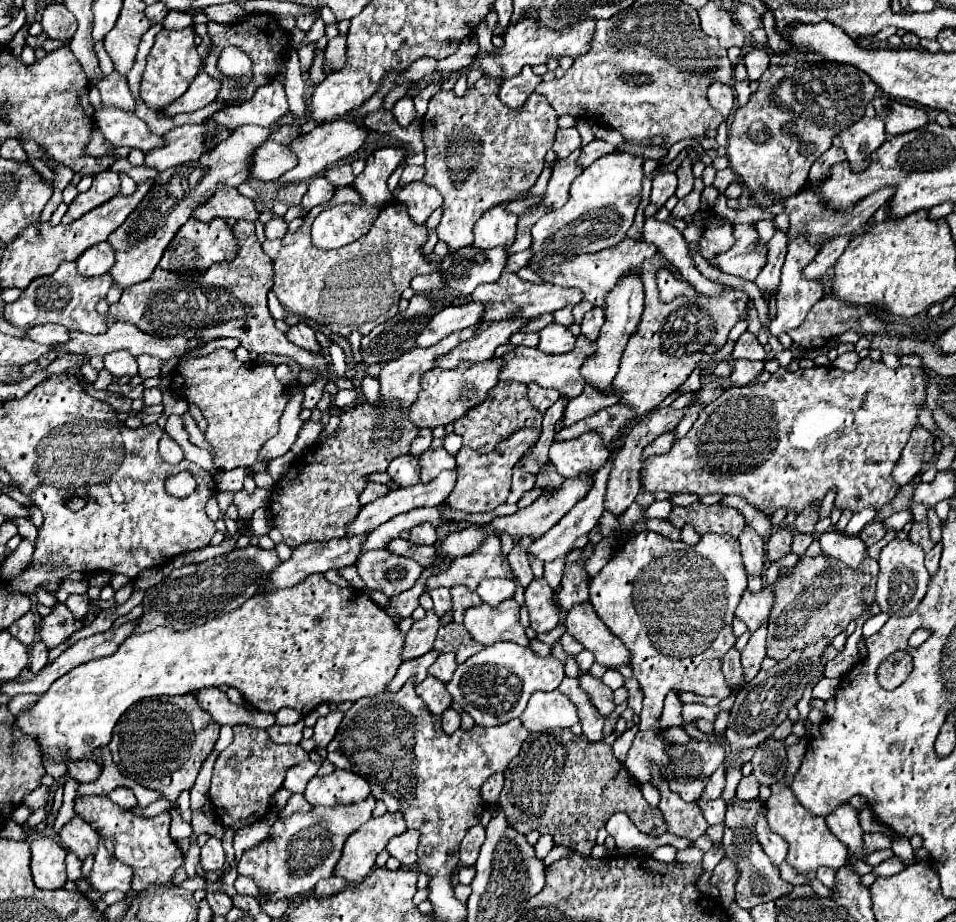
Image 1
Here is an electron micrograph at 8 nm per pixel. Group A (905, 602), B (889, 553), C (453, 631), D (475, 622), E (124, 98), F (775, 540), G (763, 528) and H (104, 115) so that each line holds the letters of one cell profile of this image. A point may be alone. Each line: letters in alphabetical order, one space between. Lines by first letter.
A B
C
D
E
F
G
H

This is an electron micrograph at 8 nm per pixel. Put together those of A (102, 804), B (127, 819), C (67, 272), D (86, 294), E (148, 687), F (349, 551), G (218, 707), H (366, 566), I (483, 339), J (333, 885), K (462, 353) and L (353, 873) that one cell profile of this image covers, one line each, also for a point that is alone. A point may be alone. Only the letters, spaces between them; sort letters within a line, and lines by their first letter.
A B
C D
E
F
G
H
I K
J
L

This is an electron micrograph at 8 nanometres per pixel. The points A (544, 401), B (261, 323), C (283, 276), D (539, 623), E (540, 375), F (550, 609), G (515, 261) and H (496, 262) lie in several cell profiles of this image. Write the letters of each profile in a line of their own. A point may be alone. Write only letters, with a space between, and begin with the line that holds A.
A
B
C
D F
E
G
H

